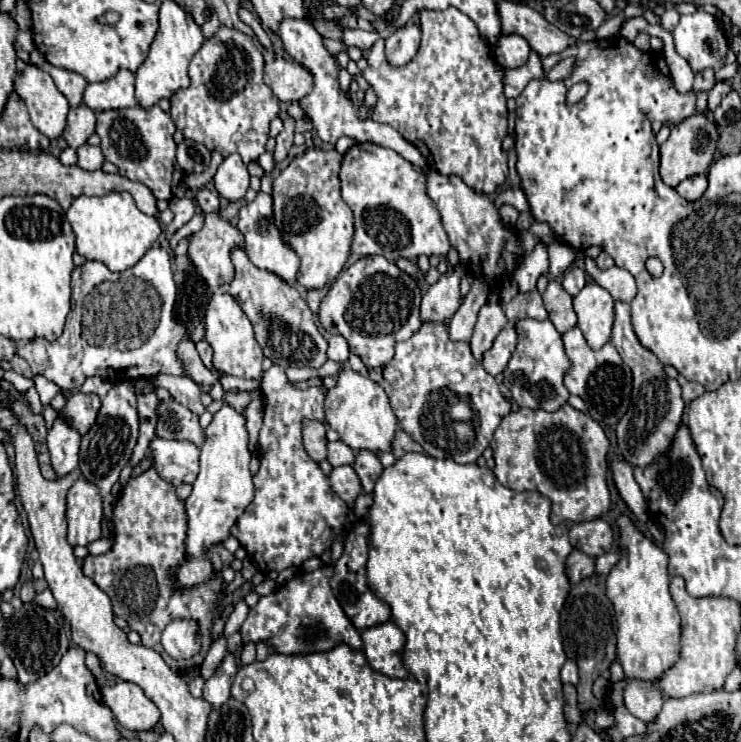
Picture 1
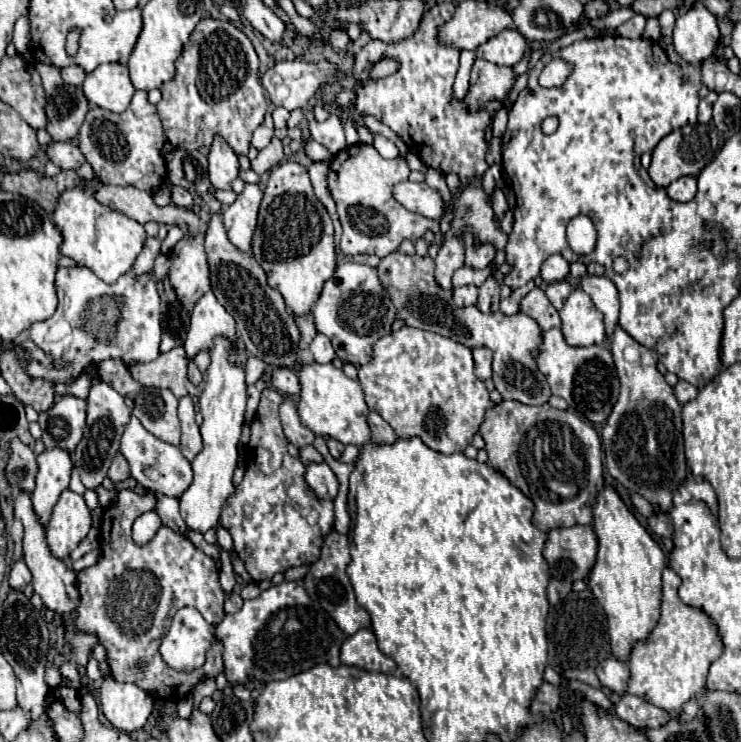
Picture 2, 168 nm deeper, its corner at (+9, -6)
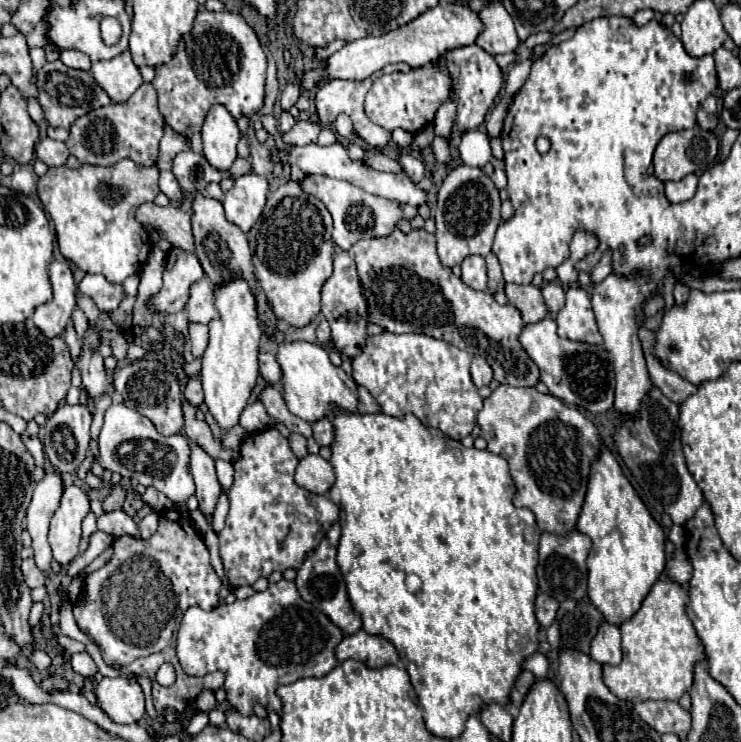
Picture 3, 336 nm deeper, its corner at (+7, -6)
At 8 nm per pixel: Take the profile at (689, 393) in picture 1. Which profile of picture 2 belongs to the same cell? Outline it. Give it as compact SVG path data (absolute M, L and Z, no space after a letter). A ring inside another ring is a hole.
M678 382L676 386L674 386L674 394L676 394L676 398L678 398L678 402L680 404L684 404L684 402L688 402L688 400L692 400L692 398L696 398L698 396L698 388L694 388L692 384L688 384L688 382Z

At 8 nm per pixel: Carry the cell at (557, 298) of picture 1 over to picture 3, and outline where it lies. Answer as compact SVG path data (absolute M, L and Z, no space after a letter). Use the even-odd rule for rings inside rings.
M506 284L506 298L508 304L516 306L522 314L522 320L528 322L540 322L540 318L548 316L548 310L544 310L544 300L540 298L540 288L528 284Z

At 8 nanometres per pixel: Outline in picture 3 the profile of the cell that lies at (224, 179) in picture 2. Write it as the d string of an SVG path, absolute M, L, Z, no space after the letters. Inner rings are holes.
M214 104L202 124L202 146L206 160L218 170L228 170L238 156L238 140L240 128L236 118L222 104Z

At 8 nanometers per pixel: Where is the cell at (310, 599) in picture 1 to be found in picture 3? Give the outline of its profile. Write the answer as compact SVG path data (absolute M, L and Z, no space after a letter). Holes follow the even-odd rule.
M280 580L264 592L254 592L246 600L222 604L210 612L198 606L188 608L178 630L178 660L186 674L204 676L216 668L226 674L228 702L244 716L254 714L254 704L262 704L282 716L282 700L276 694L278 686L298 678L322 678L338 666L334 648L344 634L318 608L304 602L294 582Z

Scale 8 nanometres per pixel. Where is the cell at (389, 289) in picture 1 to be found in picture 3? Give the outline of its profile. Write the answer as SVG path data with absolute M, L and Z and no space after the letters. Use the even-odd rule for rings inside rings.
M338 252L334 256L334 272L322 288L322 314L330 322L334 346L344 356L350 356L350 358L360 354L360 350L364 348L364 342L366 342L368 316L366 316L366 302L360 294L360 280L356 278L356 264L348 252Z

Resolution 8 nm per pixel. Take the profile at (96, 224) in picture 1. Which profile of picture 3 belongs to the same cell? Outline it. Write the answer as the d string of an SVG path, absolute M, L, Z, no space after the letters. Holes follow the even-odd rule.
M130 158L118 160L112 166L92 166L82 164L80 168L72 170L68 166L48 168L48 172L38 180L38 198L44 206L44 210L50 214L56 230L56 240L60 254L74 262L82 272L88 274L102 274L112 284L122 284L128 276L140 274L142 266L152 250L148 232L144 226L136 220L136 210L148 200L154 200L158 196L158 168L146 168L136 164Z

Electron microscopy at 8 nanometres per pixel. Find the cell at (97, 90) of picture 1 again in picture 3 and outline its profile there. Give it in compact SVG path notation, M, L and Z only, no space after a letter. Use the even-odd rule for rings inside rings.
M122 52L116 58L110 60L100 60L92 64L92 74L100 86L108 92L112 102L126 102L140 86L142 86L142 76L138 66L132 62L130 52Z

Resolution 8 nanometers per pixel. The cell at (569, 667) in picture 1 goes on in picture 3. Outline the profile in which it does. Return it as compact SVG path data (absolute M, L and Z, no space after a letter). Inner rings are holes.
M536 652L532 656L528 656L524 662L522 662L522 668L532 672L536 678L544 678L548 674L548 660L544 654Z

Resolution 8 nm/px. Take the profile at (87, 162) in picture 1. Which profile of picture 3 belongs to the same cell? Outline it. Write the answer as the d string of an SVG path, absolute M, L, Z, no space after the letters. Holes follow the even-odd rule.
M44 138L36 146L36 158L46 166L62 166L68 158L68 148L64 142L56 142L52 138Z

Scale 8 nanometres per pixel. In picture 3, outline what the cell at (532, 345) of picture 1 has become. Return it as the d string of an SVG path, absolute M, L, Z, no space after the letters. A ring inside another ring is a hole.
M396 228L388 236L358 240L348 254L356 260L362 294L368 304L368 322L396 334L422 332L450 342L472 356L478 354L492 366L494 378L500 384L536 386L540 370L524 354L520 342L516 342L524 328L520 312L510 304L498 304L490 292L470 288L450 268L442 266L436 254L434 234L424 228L412 228L404 234Z

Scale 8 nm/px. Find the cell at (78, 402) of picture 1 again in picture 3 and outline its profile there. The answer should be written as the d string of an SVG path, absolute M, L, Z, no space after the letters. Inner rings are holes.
M76 404L76 406L60 406L52 416L48 416L48 422L44 424L44 452L52 464L52 468L60 474L74 474L80 464L86 458L86 450L88 450L88 442L90 442L90 424L92 424L92 416L88 412L88 408L84 404Z

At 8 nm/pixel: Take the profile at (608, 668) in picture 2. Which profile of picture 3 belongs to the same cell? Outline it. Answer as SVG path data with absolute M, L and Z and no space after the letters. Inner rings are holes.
M602 622L596 636L590 642L590 654L600 664L618 664L622 660L620 628L610 622Z

